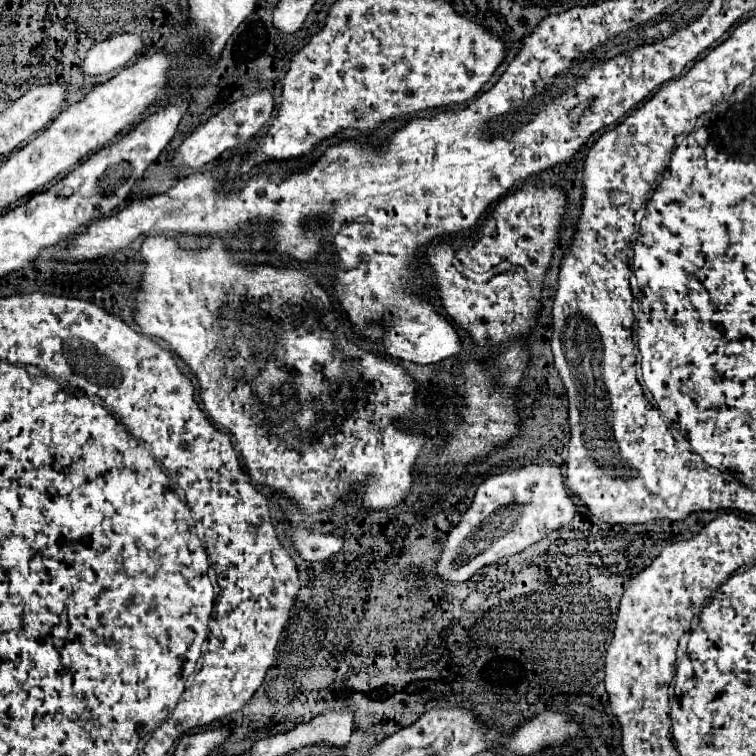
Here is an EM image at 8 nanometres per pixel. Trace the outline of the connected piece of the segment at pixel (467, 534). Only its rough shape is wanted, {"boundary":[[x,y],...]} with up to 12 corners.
{"boundary":[[554,462],[492,474],[450,532],[442,580],[464,582],[570,524]]}

